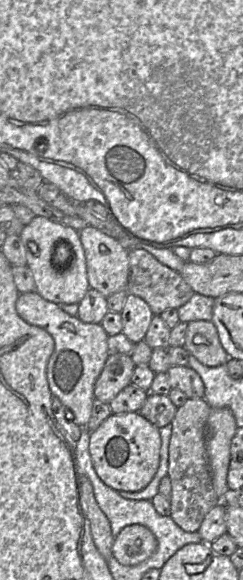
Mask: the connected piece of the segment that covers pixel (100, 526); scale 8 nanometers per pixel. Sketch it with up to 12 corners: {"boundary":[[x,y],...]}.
{"boundary":[[77,466],[80,504],[94,544],[104,559],[113,556],[110,522],[89,479]]}

